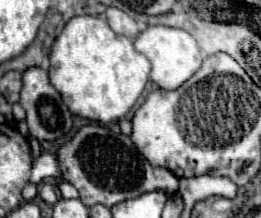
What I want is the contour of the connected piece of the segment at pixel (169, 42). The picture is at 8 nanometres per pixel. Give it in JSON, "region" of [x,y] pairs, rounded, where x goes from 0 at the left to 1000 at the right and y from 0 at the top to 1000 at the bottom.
{"region":[[[567,115],[529,170],[506,179],[521,206],[521,234],[559,252],[567,280],[582,289],[582,335],[575,362],[613,399],[613,408],[682,408],[705,372],[720,372],[759,307],[774,298],[774,252],[759,234],[751,179],[682,124],[636,124],[636,115]]]}

